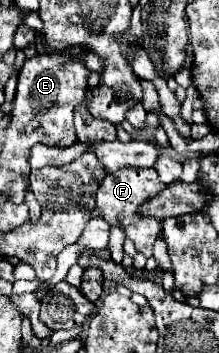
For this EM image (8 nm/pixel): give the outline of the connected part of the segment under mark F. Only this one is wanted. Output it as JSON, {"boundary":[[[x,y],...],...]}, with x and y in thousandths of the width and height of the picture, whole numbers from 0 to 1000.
{"boundary":[[[689,473],[689,484],[671,479],[543,479],[543,484],[489,484],[470,513],[452,518],[452,535],[443,535],[443,592],[461,598],[470,620],[498,626],[507,637],[543,637],[562,654],[571,654],[571,671],[598,677],[616,688],[616,705],[635,717],[653,717],[662,728],[689,728],[699,722],[699,688],[717,677],[717,660],[735,654],[735,626],[717,615],[680,615],[680,609],[635,609],[635,586],[671,569],[689,569],[699,558],[717,558],[735,541],[753,535],[753,518],[726,513],[717,501],[717,484]]]}

